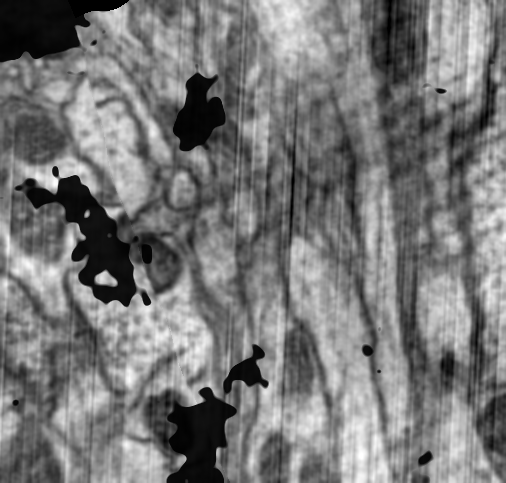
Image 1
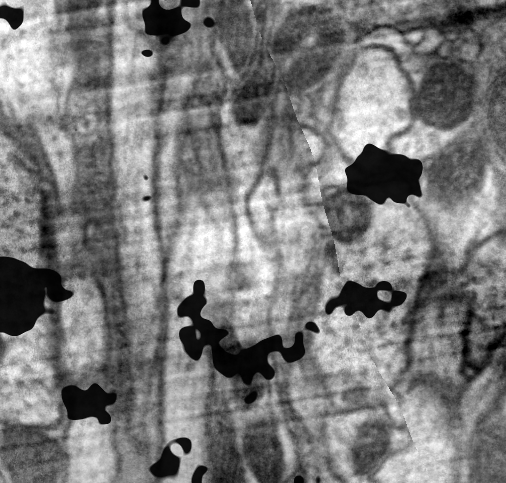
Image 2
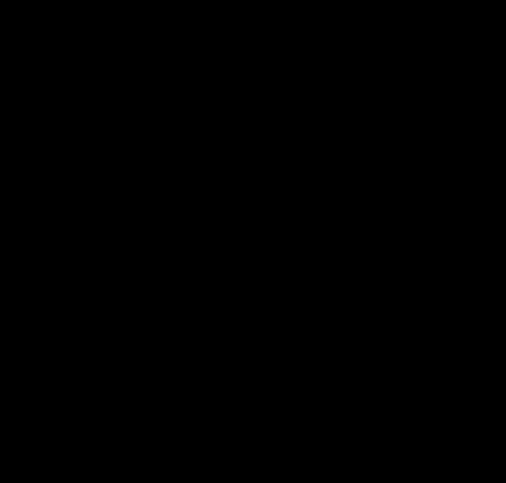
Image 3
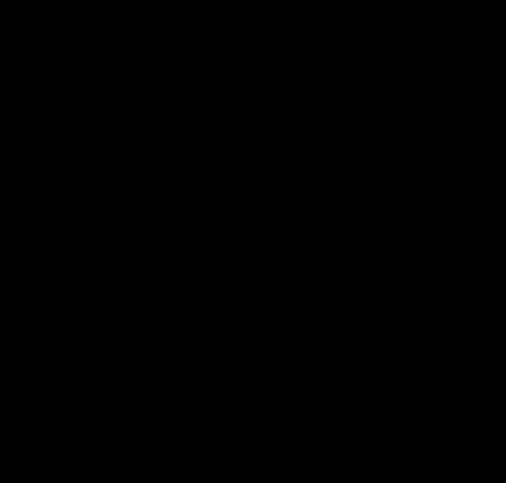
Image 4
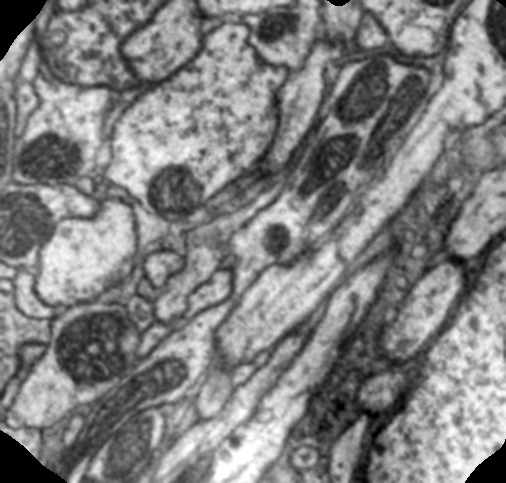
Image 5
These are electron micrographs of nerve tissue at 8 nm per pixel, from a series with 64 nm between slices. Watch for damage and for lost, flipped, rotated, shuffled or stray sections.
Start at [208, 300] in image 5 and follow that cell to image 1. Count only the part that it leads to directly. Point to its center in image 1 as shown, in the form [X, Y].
[242, 212]

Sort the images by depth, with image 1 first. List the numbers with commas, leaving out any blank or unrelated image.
1, 2, 5

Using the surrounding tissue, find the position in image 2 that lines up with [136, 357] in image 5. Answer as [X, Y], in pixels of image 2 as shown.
[281, 98]

